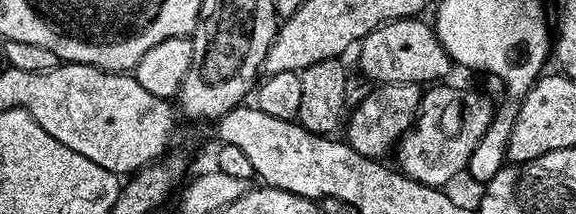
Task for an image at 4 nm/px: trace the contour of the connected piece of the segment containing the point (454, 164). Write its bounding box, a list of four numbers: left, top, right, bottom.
[394,84,495,189]

